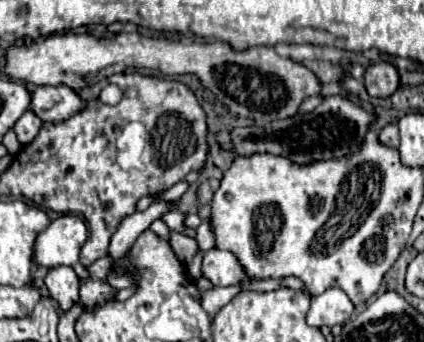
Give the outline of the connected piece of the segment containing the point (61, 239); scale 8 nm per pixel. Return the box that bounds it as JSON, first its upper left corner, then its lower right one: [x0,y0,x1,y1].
[35,214,89,279]

